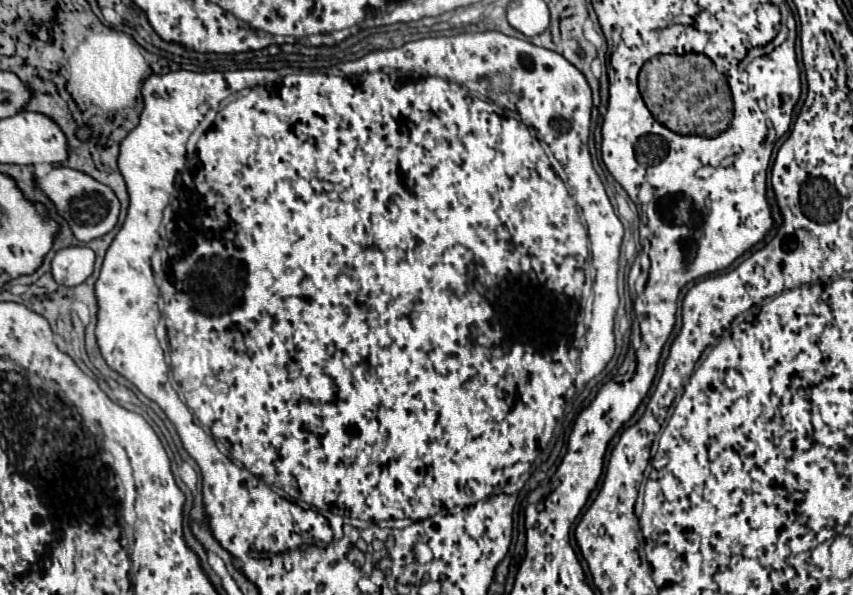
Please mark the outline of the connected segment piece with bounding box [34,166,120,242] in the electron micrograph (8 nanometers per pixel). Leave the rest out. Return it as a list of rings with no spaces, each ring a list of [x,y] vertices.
[[[58,166],[58,168],[52,168],[52,172],[48,172],[42,178],[34,178],[34,182],[54,202],[58,214],[68,222],[72,234],[80,242],[90,242],[94,238],[100,238],[116,226],[118,212],[120,212],[118,198],[114,196],[114,192],[108,186],[100,184],[98,180],[90,178],[88,174]]]

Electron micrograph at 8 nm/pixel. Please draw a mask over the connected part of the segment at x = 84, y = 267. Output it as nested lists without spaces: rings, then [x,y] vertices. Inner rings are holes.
[[[70,246],[52,258],[52,278],[62,286],[82,284],[94,270],[94,252],[86,246]]]

